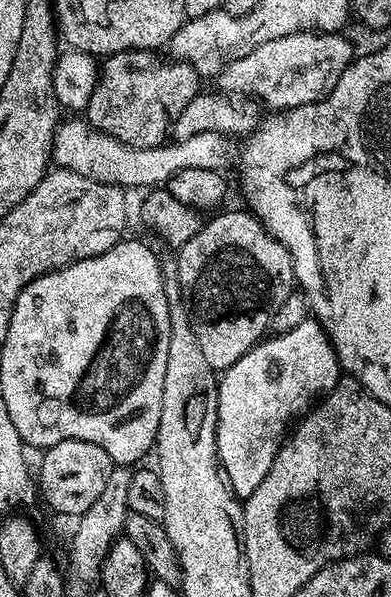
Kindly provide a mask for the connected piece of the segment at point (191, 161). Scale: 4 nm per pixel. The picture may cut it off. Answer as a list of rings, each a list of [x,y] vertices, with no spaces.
[[[81,117],[68,118],[67,122],[66,119],[59,121],[58,131],[54,134],[53,165],[109,186],[158,188],[169,183],[176,172],[184,172],[184,168],[212,168],[226,172],[236,162],[235,151],[230,151],[231,139],[224,134],[196,132],[196,136],[170,140],[160,146],[129,146],[102,130],[93,129]]]

